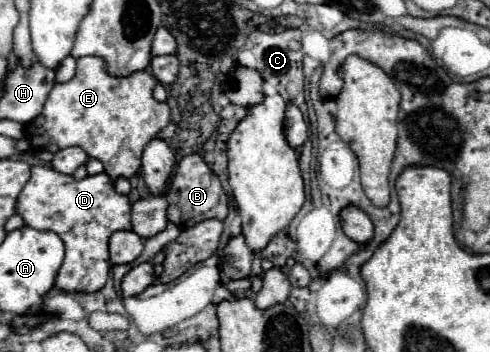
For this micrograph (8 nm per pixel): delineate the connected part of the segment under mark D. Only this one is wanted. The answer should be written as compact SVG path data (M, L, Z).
M33 166L31 178L17 198L17 214L25 226L51 230L65 244L65 260L59 268L55 286L65 292L97 292L109 278L109 236L117 230L129 230L131 202L117 194L113 180L101 172L75 180L69 174L59 174L49 166Z

